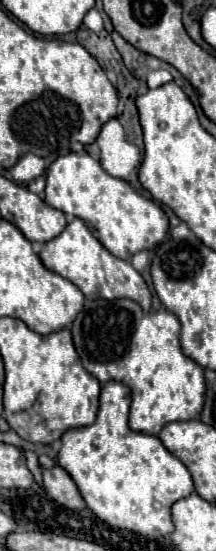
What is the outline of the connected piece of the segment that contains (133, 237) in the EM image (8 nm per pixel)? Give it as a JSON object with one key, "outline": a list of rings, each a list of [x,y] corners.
{"outline":[[[70,152],[50,164],[46,172],[44,202],[64,214],[84,220],[90,230],[94,229],[92,232],[100,240],[100,244],[104,244],[108,252],[122,260],[130,260],[144,248],[154,248],[164,240],[168,232],[168,218],[156,202],[134,192],[128,182],[108,176],[102,170],[100,162],[86,152]]]}

